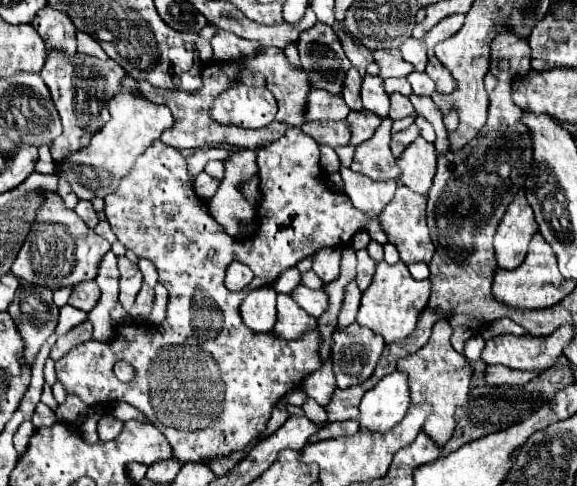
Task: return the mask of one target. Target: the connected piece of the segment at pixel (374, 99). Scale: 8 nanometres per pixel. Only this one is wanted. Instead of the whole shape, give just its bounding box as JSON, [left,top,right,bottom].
[362,75,390,119]

